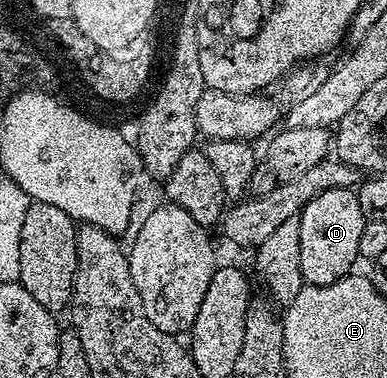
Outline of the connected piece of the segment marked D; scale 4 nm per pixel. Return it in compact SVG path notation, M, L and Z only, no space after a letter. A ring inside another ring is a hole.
M353 188L329 189L314 198L307 209L307 250L313 254L321 284L336 284L354 271L365 240L366 205ZM362 204L362 205L361 205Z

